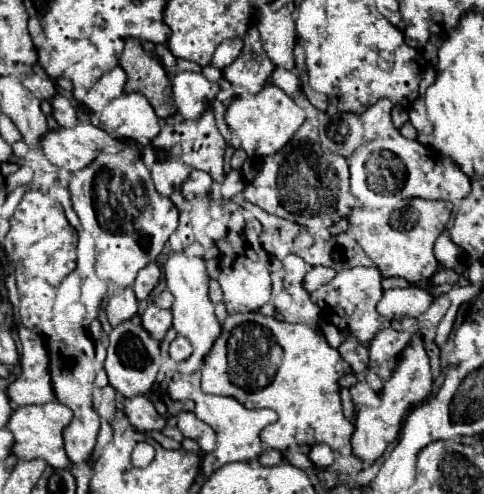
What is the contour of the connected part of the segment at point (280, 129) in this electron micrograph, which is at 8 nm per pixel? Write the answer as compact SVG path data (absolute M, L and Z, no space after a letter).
M265 84L265 88L261 88L261 92L245 92L239 98L233 98L231 104L227 106L225 122L239 136L241 148L245 154L251 156L257 152L261 156L271 156L273 152L281 150L283 144L305 122L305 112L281 88L277 88L273 84Z

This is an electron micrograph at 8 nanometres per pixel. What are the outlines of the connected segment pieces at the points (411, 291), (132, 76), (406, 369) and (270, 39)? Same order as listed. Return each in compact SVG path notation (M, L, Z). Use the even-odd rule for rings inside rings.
M409 285L407 288L389 288L383 290L381 300L377 302L377 312L387 318L403 318L403 316L419 316L431 304L431 294L423 288Z
M137 38L125 40L119 64L127 72L125 90L143 92L159 118L169 118L175 112L171 80L163 70L165 66L157 58L149 56Z
M413 334L411 342L397 354L397 368L393 368L393 376L389 376L389 380L379 390L381 404L359 408L355 416L355 428L351 440L353 454L357 454L363 460L375 460L385 450L385 444L389 444L397 436L403 412L415 402L431 395L433 380L424 342L419 334Z
M279 8L277 12L267 10L257 22L257 30L261 34L261 42L269 58L275 66L283 66L287 70L293 68L293 46L295 46L295 20L287 8Z

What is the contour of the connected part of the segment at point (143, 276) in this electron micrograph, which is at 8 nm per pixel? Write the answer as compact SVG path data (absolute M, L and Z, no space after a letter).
M156 262L147 264L143 270L139 270L139 274L137 274L137 278L135 278L133 286L131 286L133 292L135 292L135 296L137 296L139 300L147 298L149 292L158 284L160 276L160 267Z

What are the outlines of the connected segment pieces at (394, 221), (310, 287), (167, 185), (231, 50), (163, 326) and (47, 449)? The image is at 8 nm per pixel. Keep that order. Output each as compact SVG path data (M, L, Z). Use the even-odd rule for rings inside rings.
M409 198L405 204L393 210L367 210L355 206L353 212L347 216L349 232L357 238L367 258L377 266L383 278L399 276L411 284L417 284L423 278L429 278L435 268L437 260L433 256L433 242L437 234L445 228L453 212L453 204L449 200L423 200L423 198Z
M311 266L309 272L305 274L303 288L305 288L307 292L313 292L313 290L317 290L319 286L327 284L333 276L335 276L335 270L329 268L329 266Z
M161 158L161 160L153 162L151 176L153 176L157 192L169 196L189 176L189 166L181 160Z
M223 40L213 54L213 64L219 70L223 70L225 66L229 66L235 60L239 52L241 52L241 40Z
M151 302L147 306L147 310L143 312L143 326L157 338L161 340L167 332L167 328L171 326L171 310L157 306L155 302Z
M51 400L49 404L31 404L31 406L19 406L11 412L7 428L15 434L15 442L11 446L11 454L15 454L19 460L31 460L31 458L43 458L52 468L67 468L69 458L61 444L61 432L71 422L71 410L63 406L57 400Z

